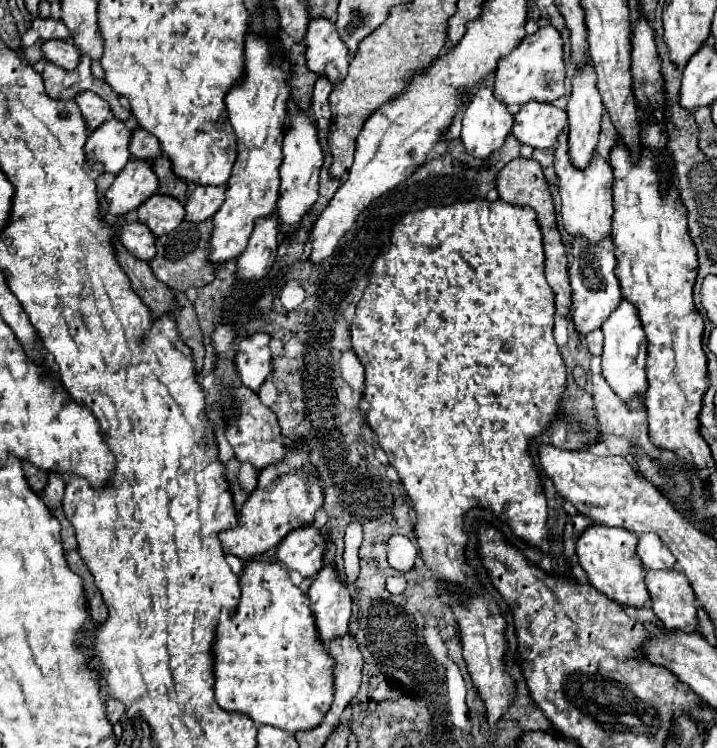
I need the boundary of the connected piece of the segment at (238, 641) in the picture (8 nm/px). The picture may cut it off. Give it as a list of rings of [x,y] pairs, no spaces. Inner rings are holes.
[[[244,562],[240,576],[240,600],[234,614],[222,614],[212,644],[214,692],[220,708],[242,712],[256,724],[270,724],[288,732],[310,730],[324,718],[332,704],[332,666],[334,660],[318,642],[314,616],[306,594],[288,578],[288,570],[278,562]]]

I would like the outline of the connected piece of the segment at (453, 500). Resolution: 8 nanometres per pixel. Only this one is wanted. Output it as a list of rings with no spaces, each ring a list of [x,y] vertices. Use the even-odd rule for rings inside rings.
[[[474,198],[470,202],[466,200],[450,206],[428,206],[424,210],[404,214],[402,220],[398,220],[398,224],[394,226],[390,244],[382,246],[382,252],[378,252],[374,264],[370,264],[368,286],[358,302],[354,324],[350,326],[352,350],[356,352],[358,360],[366,370],[364,394],[362,394],[362,398],[370,404],[366,420],[378,438],[378,446],[386,452],[390,466],[396,468],[406,488],[406,494],[412,500],[412,508],[416,512],[416,524],[414,524],[416,542],[420,546],[424,562],[436,572],[436,578],[454,580],[468,588],[478,586],[476,580],[466,582],[466,578],[470,578],[474,570],[464,564],[464,546],[468,538],[462,528],[462,516],[472,506],[488,508],[490,512],[500,516],[502,522],[506,522],[516,536],[534,546],[542,546],[546,542],[548,534],[546,498],[542,494],[534,462],[528,454],[528,440],[546,430],[548,424],[556,418],[558,402],[566,386],[566,364],[552,336],[552,326],[554,326],[552,316],[554,316],[554,292],[544,278],[542,234],[536,224],[536,212],[530,206],[516,206],[500,198],[494,202],[486,198]]]

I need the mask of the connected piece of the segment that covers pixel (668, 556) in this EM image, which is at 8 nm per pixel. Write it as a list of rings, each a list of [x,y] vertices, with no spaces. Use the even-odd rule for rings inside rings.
[[[644,532],[638,538],[640,540],[638,540],[636,552],[646,568],[652,568],[652,570],[672,570],[674,568],[676,560],[672,552],[666,548],[666,544],[658,540],[658,536],[654,536],[652,532]]]

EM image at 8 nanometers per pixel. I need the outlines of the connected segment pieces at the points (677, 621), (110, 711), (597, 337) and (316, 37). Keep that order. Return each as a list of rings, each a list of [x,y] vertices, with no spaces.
[[[646,572],[646,588],[650,592],[652,610],[666,630],[696,632],[694,592],[686,576],[680,572]]]
[[[108,698],[106,700],[106,718],[110,720],[110,724],[116,724],[122,714],[124,714],[124,704],[118,702],[118,700]]]
[[[600,330],[590,332],[590,334],[586,336],[586,344],[588,344],[590,354],[600,356],[600,354],[602,354],[602,332],[600,332]]]
[[[314,18],[306,32],[306,64],[316,74],[326,74],[332,82],[340,82],[350,64],[350,50],[340,40],[328,18]]]

